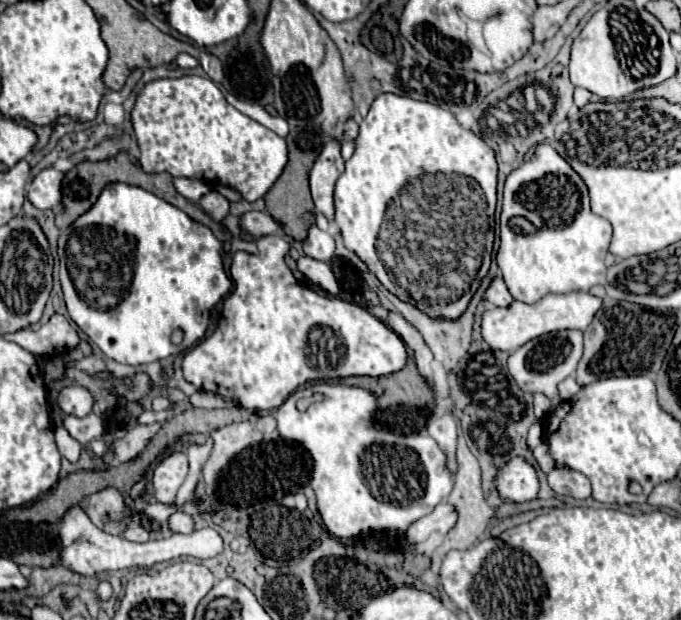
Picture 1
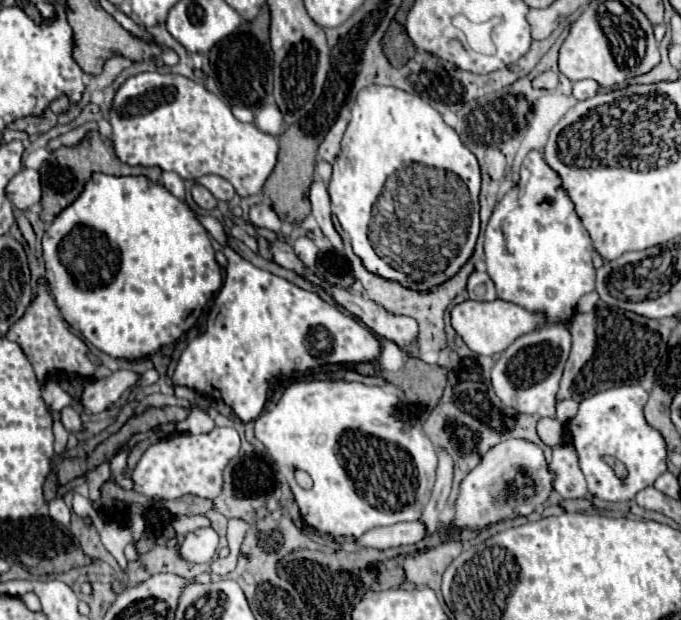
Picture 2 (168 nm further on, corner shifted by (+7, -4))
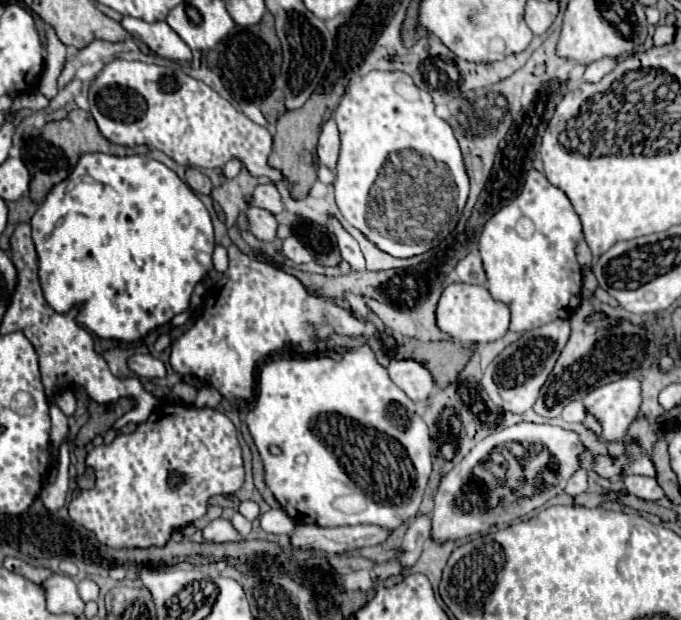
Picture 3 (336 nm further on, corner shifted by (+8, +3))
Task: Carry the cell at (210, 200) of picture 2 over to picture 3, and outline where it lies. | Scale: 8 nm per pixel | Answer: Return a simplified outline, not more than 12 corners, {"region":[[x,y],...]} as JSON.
{"region":[[187,169],[187,185],[211,195],[211,181],[197,169]]}

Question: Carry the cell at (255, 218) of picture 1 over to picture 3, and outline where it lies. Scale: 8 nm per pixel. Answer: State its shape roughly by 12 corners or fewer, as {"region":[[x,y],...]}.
{"region":[[257,185],[253,207],[273,215],[283,211],[275,185]]}

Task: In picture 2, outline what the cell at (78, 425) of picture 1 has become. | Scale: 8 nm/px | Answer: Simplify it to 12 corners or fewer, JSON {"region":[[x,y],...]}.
{"region":[[76,408],[62,410],[62,424],[70,432],[82,430]]}

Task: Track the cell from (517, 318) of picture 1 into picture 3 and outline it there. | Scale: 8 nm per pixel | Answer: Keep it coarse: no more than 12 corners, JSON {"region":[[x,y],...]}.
{"region":[[453,283],[437,325],[463,345],[509,331],[511,311],[487,287]]}

